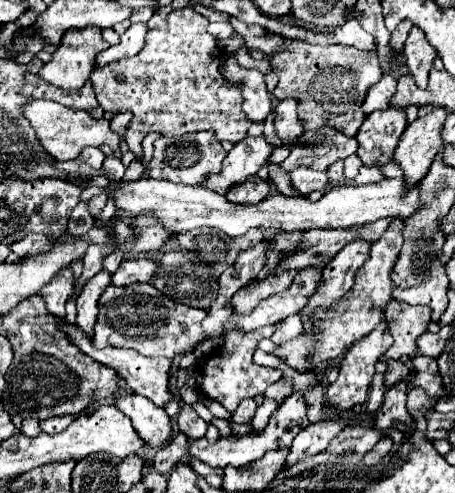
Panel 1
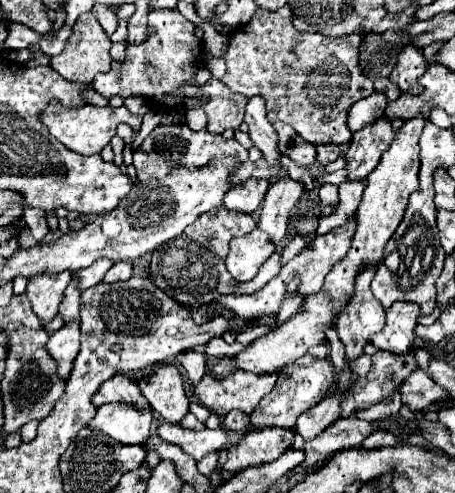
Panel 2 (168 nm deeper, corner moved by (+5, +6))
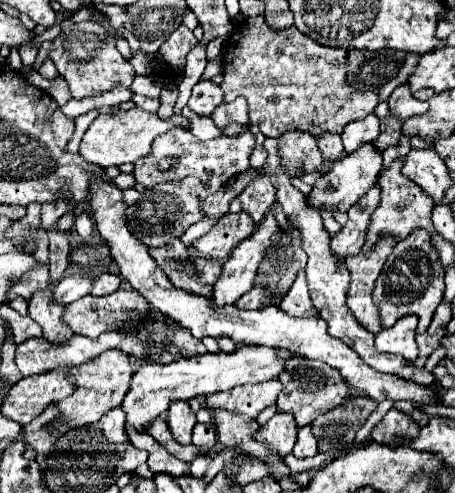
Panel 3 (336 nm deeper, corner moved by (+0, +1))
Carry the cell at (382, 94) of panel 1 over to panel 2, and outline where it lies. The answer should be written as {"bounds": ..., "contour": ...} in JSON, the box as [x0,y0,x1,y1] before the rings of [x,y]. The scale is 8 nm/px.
{"bounds":[349,90,387,132],"contour":[[[377,90],[369,98],[355,102],[349,110],[351,132],[355,132],[355,130],[371,124],[373,120],[377,120],[383,114],[385,106],[387,106],[387,96],[385,96],[385,92],[377,92]]]}

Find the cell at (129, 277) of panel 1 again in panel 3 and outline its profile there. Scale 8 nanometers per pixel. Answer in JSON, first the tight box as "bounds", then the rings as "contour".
{"bounds":[92,273,120,297],"contour":[[[102,273],[94,279],[94,287],[92,287],[92,295],[102,297],[102,295],[110,295],[114,291],[120,289],[120,277],[114,273]]]}

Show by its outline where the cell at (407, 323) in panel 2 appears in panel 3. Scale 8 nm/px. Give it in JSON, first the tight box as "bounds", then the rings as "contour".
{"bounds":[376,315,418,361],"contour":[[[406,315],[398,319],[388,329],[382,329],[376,335],[376,349],[382,353],[396,353],[406,357],[408,361],[416,361],[418,357],[418,347],[416,347],[416,315]]]}

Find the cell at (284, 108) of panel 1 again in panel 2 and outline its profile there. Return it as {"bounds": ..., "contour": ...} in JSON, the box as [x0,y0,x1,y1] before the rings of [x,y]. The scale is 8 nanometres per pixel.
{"bounds":[279,124,315,166],"contour":[[[283,124],[283,130],[279,132],[279,148],[285,152],[293,162],[299,166],[311,166],[315,160],[315,146],[305,142],[293,128]]]}

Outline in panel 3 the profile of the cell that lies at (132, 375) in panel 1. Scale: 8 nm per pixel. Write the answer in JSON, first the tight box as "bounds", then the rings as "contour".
{"bounds":[166,401,196,445],"contour":[[[176,401],[168,409],[166,423],[174,435],[174,439],[182,445],[188,445],[192,439],[192,429],[196,425],[196,415],[186,401]]]}

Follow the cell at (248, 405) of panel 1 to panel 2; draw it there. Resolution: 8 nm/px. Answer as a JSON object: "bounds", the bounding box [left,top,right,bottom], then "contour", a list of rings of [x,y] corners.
{"bounds":[249,354,335,428],"contour":[[[305,354],[299,362],[293,366],[283,368],[277,378],[277,386],[261,400],[261,404],[249,415],[251,424],[255,428],[276,427],[291,428],[295,426],[301,412],[305,412],[309,406],[315,406],[333,386],[335,382],[335,370],[329,360],[319,360],[311,354]]]}

